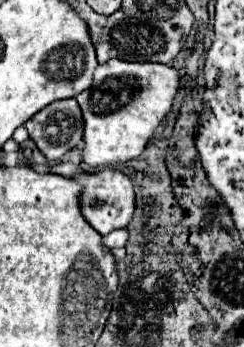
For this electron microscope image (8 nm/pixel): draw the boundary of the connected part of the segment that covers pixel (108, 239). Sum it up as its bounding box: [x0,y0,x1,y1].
[102,228,128,248]

